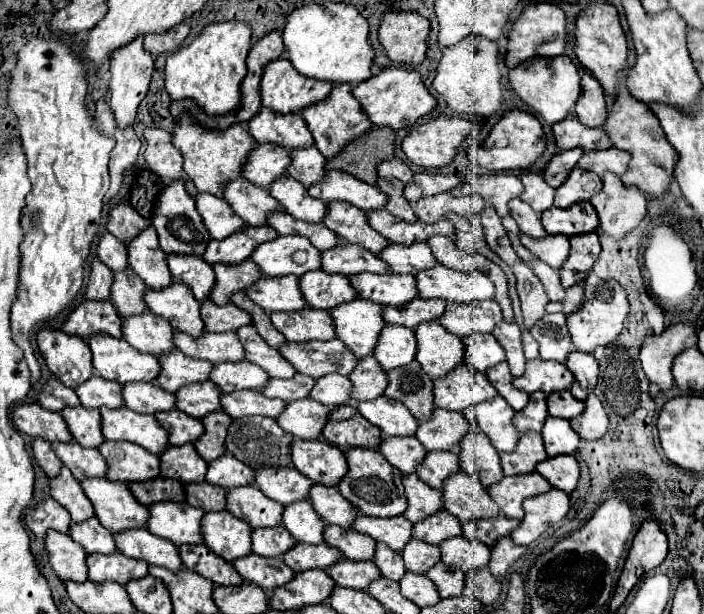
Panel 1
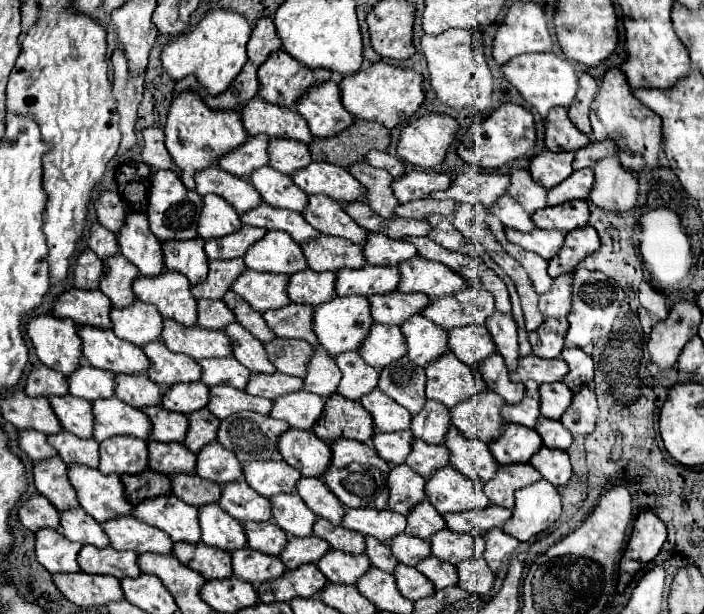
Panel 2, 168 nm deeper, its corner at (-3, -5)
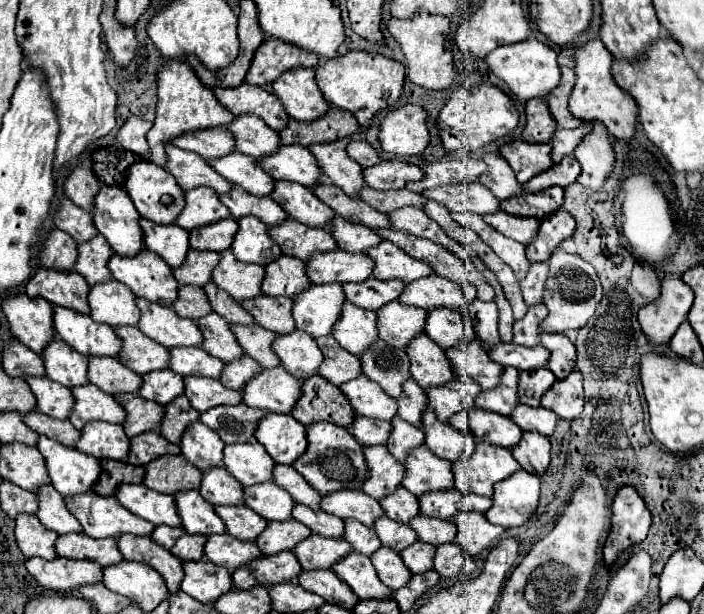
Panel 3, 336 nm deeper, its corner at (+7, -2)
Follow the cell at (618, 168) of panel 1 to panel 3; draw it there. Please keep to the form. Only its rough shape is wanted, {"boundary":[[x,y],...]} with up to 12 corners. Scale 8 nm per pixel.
{"boundary":[[590,125],[558,129],[550,141],[552,161],[574,155]]}

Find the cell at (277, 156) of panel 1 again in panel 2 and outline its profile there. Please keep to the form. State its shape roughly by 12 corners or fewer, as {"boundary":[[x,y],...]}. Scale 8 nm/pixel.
{"boundary":[[250,136],[218,166],[248,178],[268,164],[268,136]]}

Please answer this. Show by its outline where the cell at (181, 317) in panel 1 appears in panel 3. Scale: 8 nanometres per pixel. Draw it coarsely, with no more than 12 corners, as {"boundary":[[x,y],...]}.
{"boundary":[[142,249],[112,255],[114,279],[140,299],[170,307],[178,297],[172,269]]}

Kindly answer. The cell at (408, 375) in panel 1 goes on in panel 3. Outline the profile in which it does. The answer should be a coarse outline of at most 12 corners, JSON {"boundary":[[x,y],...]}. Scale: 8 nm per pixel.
{"boundary":[[378,341],[360,355],[362,373],[394,399],[410,377],[402,349]]}

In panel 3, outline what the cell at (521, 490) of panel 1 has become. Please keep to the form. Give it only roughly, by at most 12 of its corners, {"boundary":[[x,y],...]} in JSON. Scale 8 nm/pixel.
{"boundary":[[478,443],[466,459],[472,493],[520,471],[510,449]]}

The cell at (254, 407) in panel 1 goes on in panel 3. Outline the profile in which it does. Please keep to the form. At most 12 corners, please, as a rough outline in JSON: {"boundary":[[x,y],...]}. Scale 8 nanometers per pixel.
{"boundary":[[184,377],[184,395],[198,413],[240,405],[242,393],[218,379]]}

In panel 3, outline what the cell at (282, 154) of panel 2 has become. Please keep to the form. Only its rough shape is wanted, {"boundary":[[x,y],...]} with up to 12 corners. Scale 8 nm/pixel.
{"boundary":[[256,115],[236,117],[236,151],[254,159],[274,155],[280,133]]}

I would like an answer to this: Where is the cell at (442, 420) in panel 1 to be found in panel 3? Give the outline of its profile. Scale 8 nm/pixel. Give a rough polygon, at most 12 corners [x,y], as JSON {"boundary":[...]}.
{"boundary":[[416,381],[404,383],[398,417],[422,429],[428,397]]}

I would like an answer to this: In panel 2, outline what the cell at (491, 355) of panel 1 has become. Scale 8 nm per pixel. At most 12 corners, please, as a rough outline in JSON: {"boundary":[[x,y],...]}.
{"boundary":[[484,324],[448,332],[450,352],[476,366],[496,352]]}

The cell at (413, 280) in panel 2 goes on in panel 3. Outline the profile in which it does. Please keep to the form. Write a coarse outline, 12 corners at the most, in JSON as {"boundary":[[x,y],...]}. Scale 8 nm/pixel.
{"boundary":[[392,241],[368,251],[374,277],[412,283],[434,275]]}

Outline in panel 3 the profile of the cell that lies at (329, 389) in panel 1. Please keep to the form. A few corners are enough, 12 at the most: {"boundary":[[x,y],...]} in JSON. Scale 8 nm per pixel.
{"boundary":[[298,329],[278,335],[274,351],[300,381],[318,375],[324,355]]}

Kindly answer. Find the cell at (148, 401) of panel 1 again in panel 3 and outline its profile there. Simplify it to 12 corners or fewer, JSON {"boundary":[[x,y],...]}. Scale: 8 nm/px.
{"boundary":[[90,357],[88,379],[108,395],[138,393],[142,377],[114,357]]}

